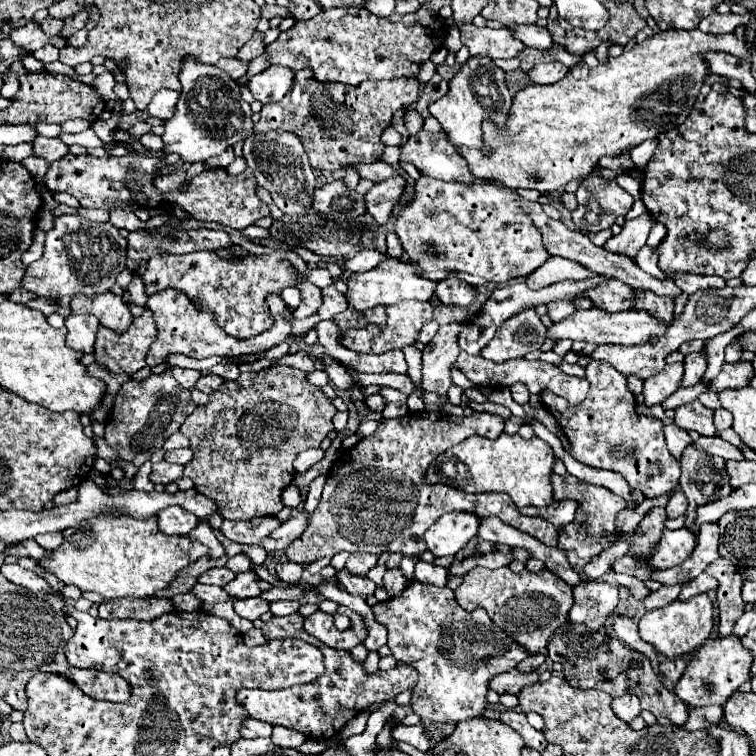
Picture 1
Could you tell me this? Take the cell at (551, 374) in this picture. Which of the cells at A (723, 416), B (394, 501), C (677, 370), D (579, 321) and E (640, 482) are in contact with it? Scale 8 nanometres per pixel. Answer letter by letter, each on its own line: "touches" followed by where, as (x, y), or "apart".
A: apart
B: apart
C: apart
D: apart
E: touches (585, 397)

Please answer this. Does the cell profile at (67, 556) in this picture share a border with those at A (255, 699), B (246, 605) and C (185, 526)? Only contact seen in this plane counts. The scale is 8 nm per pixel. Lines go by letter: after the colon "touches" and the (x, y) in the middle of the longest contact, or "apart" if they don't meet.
A: apart
B: apart
C: touches (165, 533)

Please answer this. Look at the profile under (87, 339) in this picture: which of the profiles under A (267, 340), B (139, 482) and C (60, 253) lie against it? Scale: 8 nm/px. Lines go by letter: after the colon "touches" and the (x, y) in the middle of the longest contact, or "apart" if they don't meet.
A: apart
B: apart
C: apart

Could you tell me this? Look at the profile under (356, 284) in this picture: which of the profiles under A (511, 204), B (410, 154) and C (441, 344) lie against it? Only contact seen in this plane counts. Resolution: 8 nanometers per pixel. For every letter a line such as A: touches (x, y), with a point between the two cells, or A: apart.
A: touches (414, 261)
B: apart
C: apart

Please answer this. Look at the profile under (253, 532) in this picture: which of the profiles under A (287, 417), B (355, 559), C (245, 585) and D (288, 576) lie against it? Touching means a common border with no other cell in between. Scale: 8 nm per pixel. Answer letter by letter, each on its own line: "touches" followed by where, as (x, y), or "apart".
A: touches (251, 519)
B: apart
C: apart
D: apart

